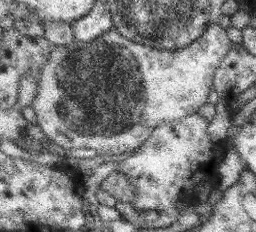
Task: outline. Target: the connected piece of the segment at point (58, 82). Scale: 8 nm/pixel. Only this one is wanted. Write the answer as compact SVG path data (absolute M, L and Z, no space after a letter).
M216 23L210 24L198 40L179 51L138 44L122 36L116 27L88 42L76 39L68 46L52 44L49 61L41 68L38 94L31 104L36 122L50 141L64 150L94 149L98 155L112 158L140 150L159 126L193 115L208 102L215 72L229 53L232 43L226 29Z

